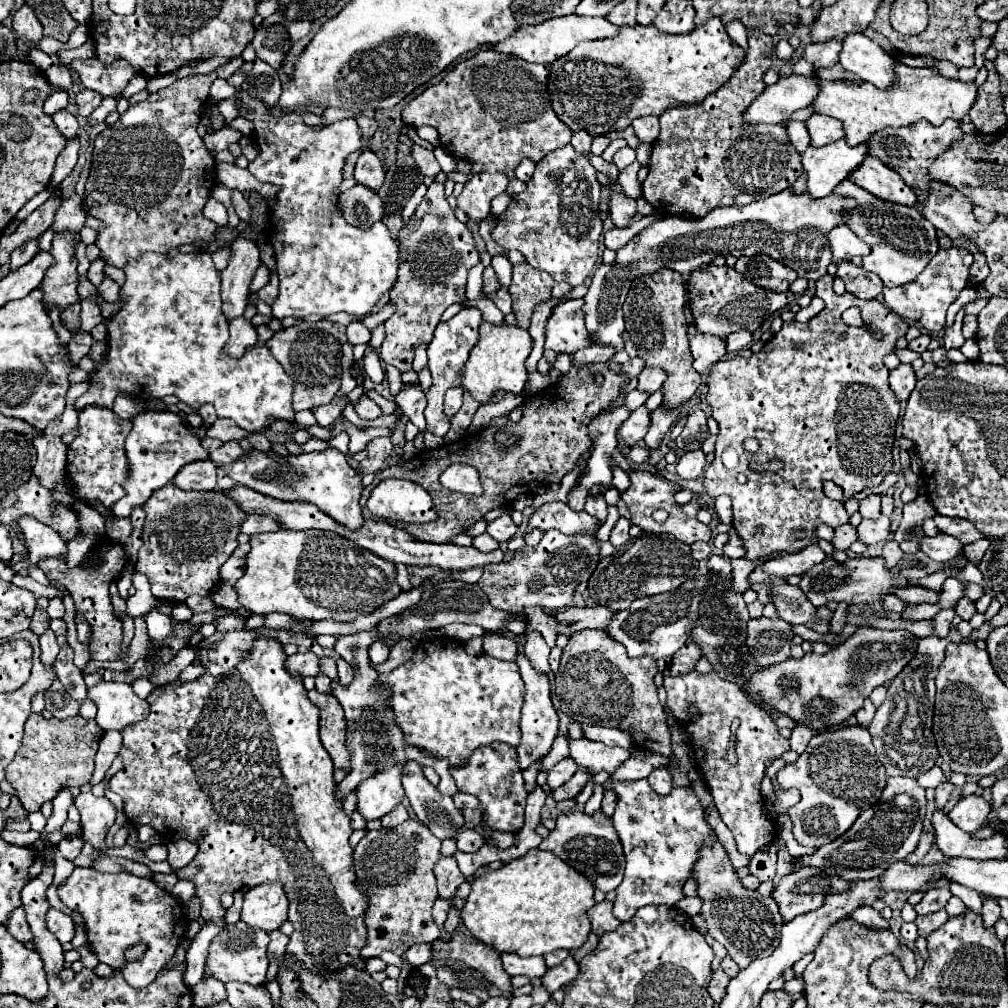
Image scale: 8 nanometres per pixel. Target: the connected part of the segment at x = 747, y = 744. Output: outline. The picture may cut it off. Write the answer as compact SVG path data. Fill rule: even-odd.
M693 669L685 675L665 677L663 687L667 689L669 709L673 711L675 719L683 725L683 729L689 733L697 767L707 783L709 793L713 795L713 801L717 805L723 823L731 829L735 837L737 851L753 857L759 849L773 843L777 835L775 821L765 813L761 797L761 779L765 775L765 761L777 759L785 751L789 751L789 739L779 735L779 729L773 723L771 715L759 711L759 707L755 707L753 703L747 703L747 697L739 691L739 687L735 687L735 683L721 679L715 671L701 675ZM691 707L697 709L695 717L689 713ZM733 719L741 721L735 741L735 753L739 757L737 767L731 767L725 761ZM729 795L735 797L729 801Z

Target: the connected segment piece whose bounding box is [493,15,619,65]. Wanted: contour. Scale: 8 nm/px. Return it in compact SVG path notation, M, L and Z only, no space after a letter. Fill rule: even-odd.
M567 15L567 17L555 17L549 19L547 23L539 23L539 25L521 25L519 31L515 31L515 35L507 37L503 43L495 45L493 49L507 53L507 55L515 55L519 59L525 59L529 63L553 63L555 59L567 55L567 51L571 51L575 45L579 45L581 41L595 41L595 39L607 39L607 37L615 37L619 33L619 27L609 23L603 17L579 17L579 15Z

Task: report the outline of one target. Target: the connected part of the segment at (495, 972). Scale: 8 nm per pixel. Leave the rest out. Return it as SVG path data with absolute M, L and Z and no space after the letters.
M453 931L453 941L445 943L445 941L435 941L433 947L439 947L439 951L435 951L435 961L431 961L437 969L437 979L441 983L445 983L447 987L459 987L465 989L473 995L477 995L481 1001L489 999L489 997L505 997L511 999L513 997L513 987L511 987L511 977L503 971L499 953L493 947L485 947L483 943L477 943L475 939L467 937L461 931Z

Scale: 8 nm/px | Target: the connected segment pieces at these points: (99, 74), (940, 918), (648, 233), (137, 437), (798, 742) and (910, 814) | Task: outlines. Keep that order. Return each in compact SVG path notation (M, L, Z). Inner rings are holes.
M93 57L85 61L73 61L67 67L73 67L77 71L81 83L87 89L93 89L101 95L115 97L117 99L116 110L120 115L129 108L129 100L120 95L127 81L135 77L135 69L127 61L115 59L115 63L105 67L97 57Z
M945 909L937 911L937 913L931 913L931 915L925 915L925 917L917 917L915 919L915 925L919 929L919 935L921 937L927 937L929 933L933 933L935 929L939 929L943 923L947 923L949 915Z
M787 189L751 205L715 209L703 219L667 215L665 219L639 231L625 247L621 247L617 251L617 259L611 265L597 267L583 305L587 329L591 331L595 343L607 343L621 351L621 331L625 329L621 307L627 293L623 285L627 281L653 275L663 267L687 275L697 267L709 265L719 255L751 257L755 253L765 253L771 255L771 259L779 259L779 263L787 263L787 267L791 267L799 277L817 281L827 273L831 263L827 235L833 227L845 223L843 219L845 213L849 213L849 207L855 207L853 197L831 195L827 199L813 199L809 193L795 193L793 189ZM751 239L757 241L751 243Z
M149 411L137 415L133 419L131 433L125 439L125 455L129 463L129 473L123 483L125 497L121 497L115 507L111 507L113 513L117 517L129 517L131 509L141 507L151 497L151 493L167 485L181 467L193 461L208 460L209 453L199 440L181 423L181 417L171 411Z
M799 725L793 729L793 735L791 735L791 749L797 751L797 753L803 753L807 749L807 743L811 741L813 735L819 735L821 729L809 729L807 725Z
M887 777L887 785L883 789L883 801L879 801L875 807L863 811L863 815L859 815L859 819L855 821L855 827L851 827L851 831L847 831L847 835L841 835L839 839L835 839L835 843L823 845L815 855L799 857L799 863L793 869L813 865L813 867L819 867L819 869L833 869L835 875L839 875L841 879L847 879L847 881L875 879L885 869L889 869L893 863L905 859L909 853L913 853L917 849L919 835L921 835L921 829L923 829L923 819L925 819L925 805L927 805L925 789L915 779Z

